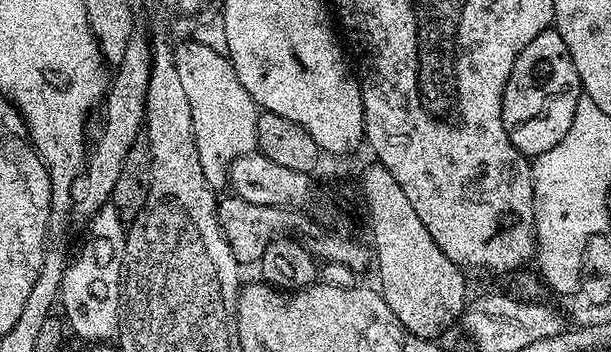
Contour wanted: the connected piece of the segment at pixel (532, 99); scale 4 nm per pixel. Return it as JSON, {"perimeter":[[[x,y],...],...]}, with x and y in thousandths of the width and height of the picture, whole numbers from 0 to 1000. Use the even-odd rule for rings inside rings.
{"perimeter":[[[900,74],[889,85],[889,97],[872,97],[869,119],[843,165],[843,188],[836,188],[836,216],[825,247],[823,352],[843,420],[859,443],[877,449],[903,415],[915,415],[928,369],[935,369],[935,335],[951,270],[951,224],[941,199],[941,176],[935,176],[935,142],[928,142],[928,119],[921,119],[910,77]]]}

